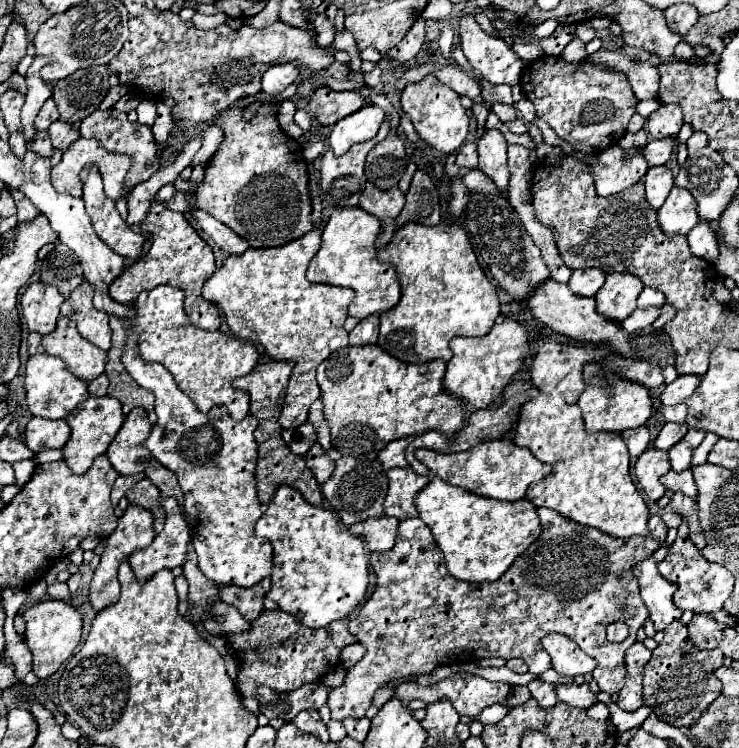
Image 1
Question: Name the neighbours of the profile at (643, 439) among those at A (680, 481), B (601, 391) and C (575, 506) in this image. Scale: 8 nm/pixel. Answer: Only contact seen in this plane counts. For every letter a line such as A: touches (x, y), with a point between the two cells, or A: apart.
A: apart
B: touches (632, 428)
C: touches (625, 444)

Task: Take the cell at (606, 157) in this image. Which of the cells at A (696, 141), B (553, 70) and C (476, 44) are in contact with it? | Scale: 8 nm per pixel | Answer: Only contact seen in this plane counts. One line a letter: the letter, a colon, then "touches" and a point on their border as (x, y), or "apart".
A: apart
B: touches (607, 148)
C: apart

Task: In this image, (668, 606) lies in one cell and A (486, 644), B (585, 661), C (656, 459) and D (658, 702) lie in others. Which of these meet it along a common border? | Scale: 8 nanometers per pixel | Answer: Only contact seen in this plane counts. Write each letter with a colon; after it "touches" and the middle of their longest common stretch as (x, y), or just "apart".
A: touches (638, 582)
B: apart
C: apart
D: touches (670, 624)

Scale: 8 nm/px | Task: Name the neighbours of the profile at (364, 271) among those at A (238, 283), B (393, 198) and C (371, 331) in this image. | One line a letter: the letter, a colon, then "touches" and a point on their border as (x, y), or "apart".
A: touches (325, 283)
B: touches (379, 222)
C: touches (369, 315)

